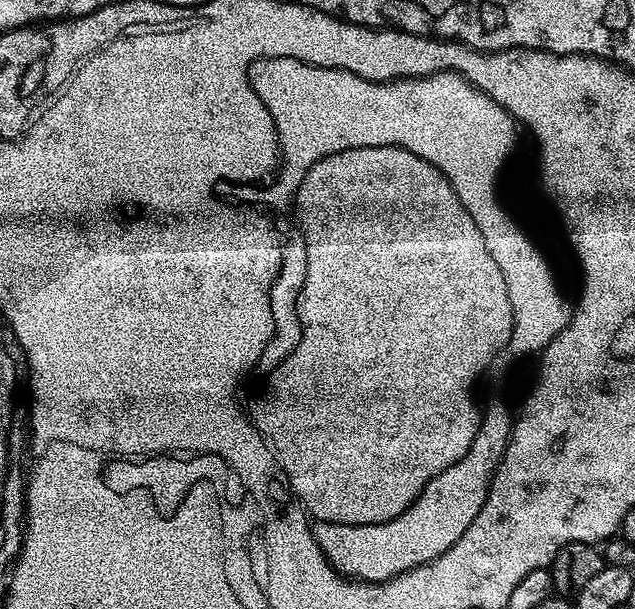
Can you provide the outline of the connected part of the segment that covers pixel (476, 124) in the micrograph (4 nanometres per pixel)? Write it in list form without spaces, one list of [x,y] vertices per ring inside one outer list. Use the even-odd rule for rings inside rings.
[[[258,58],[248,71],[250,86],[260,96],[262,109],[268,115],[269,125],[278,139],[282,154],[283,183],[290,184],[301,179],[314,165],[336,152],[365,146],[399,146],[412,152],[426,162],[432,163],[450,181],[464,208],[480,228],[492,260],[504,276],[508,296],[512,294],[561,294],[563,287],[556,274],[546,278],[530,278],[530,270],[522,270],[522,254],[502,254],[498,246],[498,230],[502,230],[502,214],[494,206],[494,170],[498,162],[506,158],[506,150],[512,144],[510,121],[502,114],[502,106],[482,90],[477,90],[467,78],[458,74],[430,74],[427,78],[400,78],[393,82],[364,80],[347,70],[327,66],[313,66],[295,58]]]

